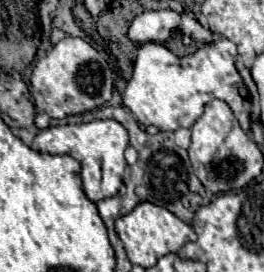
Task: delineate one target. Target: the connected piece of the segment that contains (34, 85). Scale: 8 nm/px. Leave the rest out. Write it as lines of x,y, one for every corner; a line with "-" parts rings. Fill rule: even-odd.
63,38
53,50
41,58
31,74
31,96
37,110
47,112
51,118
83,114
99,108
111,100
113,94
113,70
107,60
81,38

